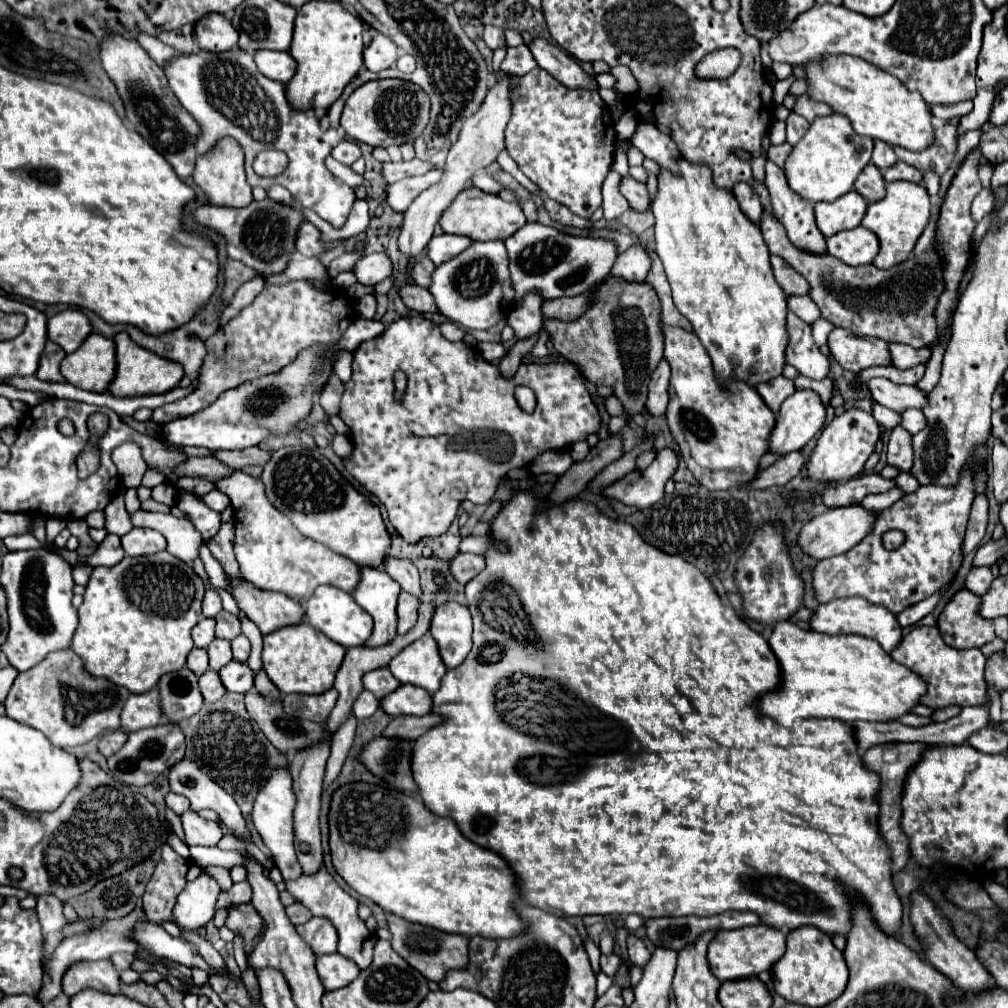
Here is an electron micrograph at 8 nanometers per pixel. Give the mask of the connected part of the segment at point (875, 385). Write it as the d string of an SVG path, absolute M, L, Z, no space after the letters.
M878 377L878 379L872 379L868 387L870 387L872 397L880 405L898 413L906 409L922 409L928 405L928 393L912 385L896 385L892 381Z

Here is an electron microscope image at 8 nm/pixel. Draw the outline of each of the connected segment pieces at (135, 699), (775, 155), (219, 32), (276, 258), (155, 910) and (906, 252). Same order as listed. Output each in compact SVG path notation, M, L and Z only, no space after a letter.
M154 687L148 693L130 695L122 709L122 729L126 733L156 727L162 719L162 711L158 711L158 689Z
M788 143L770 147L770 149L768 149L768 159L770 159L772 163L776 163L780 169L784 169L784 163L786 163L786 157L790 155L790 151L792 151L792 145L788 145Z
M206 15L194 25L194 39L204 51L230 51L238 43L236 27L224 15Z
M266 197L264 201L252 201L248 207L200 207L194 211L194 217L200 225L208 225L222 233L228 243L228 255L236 261L246 263L264 279L268 279L270 275L278 275L288 267L288 263L292 261L298 229L306 221L306 217L298 209L282 205L270 197Z
M170 845L162 847L162 857L142 895L144 911L152 923L176 923L172 911L178 891L186 885L186 871L188 861L182 859Z
M910 181L886 183L886 197L876 203L870 203L862 219L862 227L874 231L876 237L880 239L880 253L876 255L874 265L878 269L890 269L904 263L910 257L928 221L930 221L930 199L924 185L916 185Z

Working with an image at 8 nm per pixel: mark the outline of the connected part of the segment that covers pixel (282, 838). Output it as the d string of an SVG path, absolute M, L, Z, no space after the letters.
M284 769L274 771L274 775L268 779L268 783L260 789L256 801L254 801L254 811L252 811L252 821L266 843L266 847L272 851L272 857L276 861L276 867L280 869L284 879L296 879L302 875L302 867L296 859L294 843L292 843L292 811L294 811L294 793L292 793L292 779L290 773Z

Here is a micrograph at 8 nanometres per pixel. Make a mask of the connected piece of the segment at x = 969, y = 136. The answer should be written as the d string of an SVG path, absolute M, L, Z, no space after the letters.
M974 129L974 131L966 131L964 135L960 135L958 137L958 161L960 159L964 159L964 155L966 153L970 153L976 145L978 145L978 141L980 141L980 137L982 137L982 129Z

